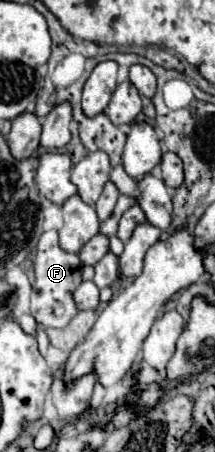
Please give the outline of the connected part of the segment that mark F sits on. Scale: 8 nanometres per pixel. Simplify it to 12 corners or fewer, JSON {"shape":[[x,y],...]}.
{"shape":[[58,232],[38,242],[32,316],[66,328],[78,312],[80,258],[64,252]]}

